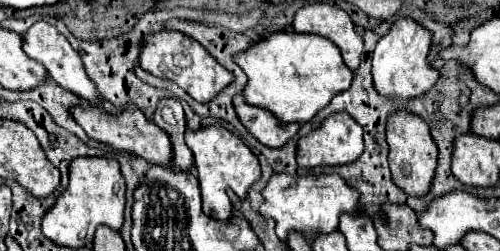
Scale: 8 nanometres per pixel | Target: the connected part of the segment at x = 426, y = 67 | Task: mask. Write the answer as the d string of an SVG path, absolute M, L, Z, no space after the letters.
M398 17L390 31L376 43L372 53L372 75L374 85L380 95L400 95L416 97L430 89L440 73L428 63L428 51L432 47L432 31L416 23L412 17Z

